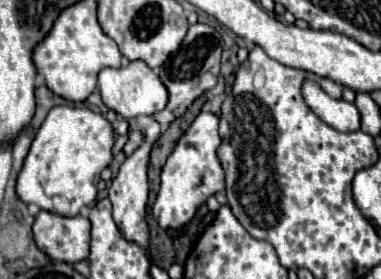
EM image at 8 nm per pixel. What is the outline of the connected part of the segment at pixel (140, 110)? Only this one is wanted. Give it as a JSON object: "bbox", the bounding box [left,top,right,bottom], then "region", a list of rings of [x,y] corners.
{"bbox":[99,62,167,120],"region":[[[129,62],[121,68],[105,68],[99,72],[99,92],[107,108],[121,114],[125,120],[143,114],[155,114],[167,106],[167,90],[159,76],[145,62]]]}

